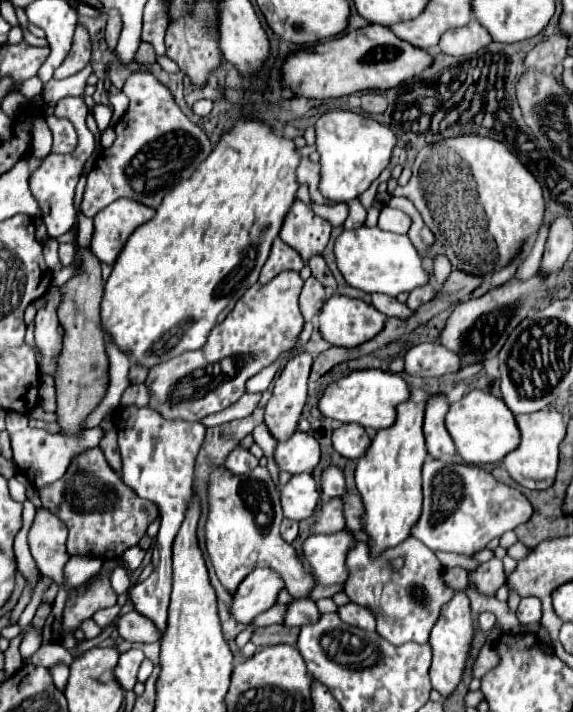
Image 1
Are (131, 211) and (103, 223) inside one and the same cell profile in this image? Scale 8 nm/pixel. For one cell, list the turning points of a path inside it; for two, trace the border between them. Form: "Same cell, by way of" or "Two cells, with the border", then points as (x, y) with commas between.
Same cell, by way of (122, 227)

